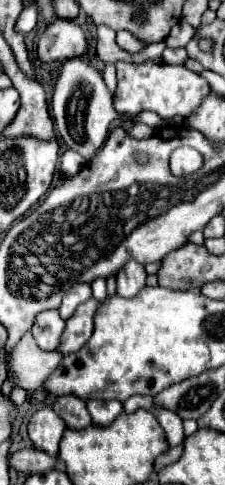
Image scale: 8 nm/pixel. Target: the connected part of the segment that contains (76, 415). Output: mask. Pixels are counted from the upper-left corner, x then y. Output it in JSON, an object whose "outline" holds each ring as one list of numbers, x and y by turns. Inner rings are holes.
{"outline":[[59,398,53,402,53,410,65,420,69,430,83,430,91,426,91,416,87,412,85,402,79,402,79,398]]}

